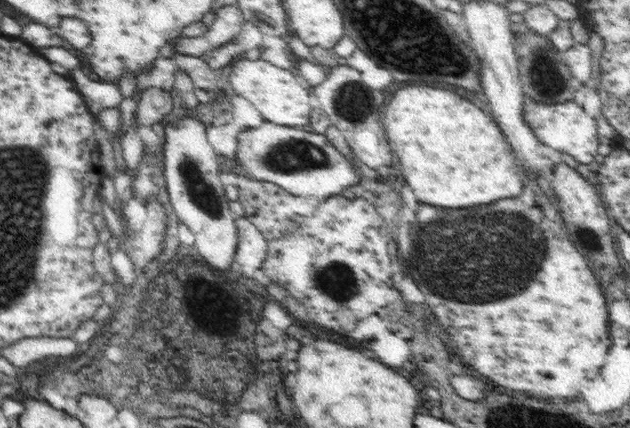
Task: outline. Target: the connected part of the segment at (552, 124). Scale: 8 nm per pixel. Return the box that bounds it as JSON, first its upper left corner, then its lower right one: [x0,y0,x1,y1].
[524,95,599,165]

